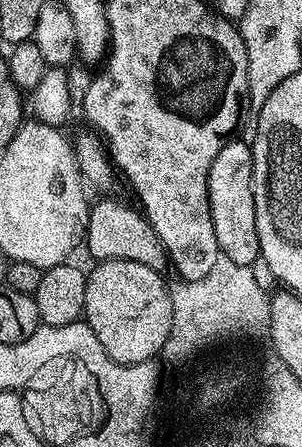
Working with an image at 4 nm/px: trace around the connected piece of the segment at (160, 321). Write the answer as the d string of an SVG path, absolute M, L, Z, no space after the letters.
M98 261L85 278L83 320L103 343L103 351L120 365L143 365L161 352L171 331L172 301L165 277L143 263Z

